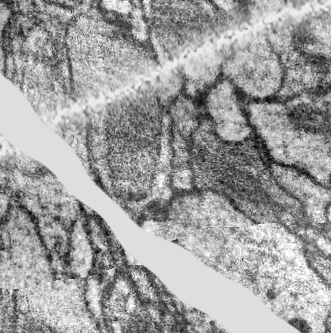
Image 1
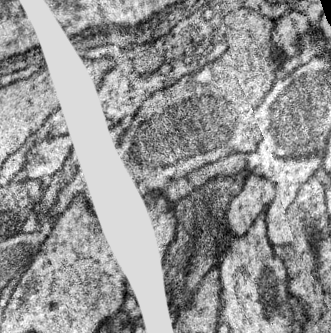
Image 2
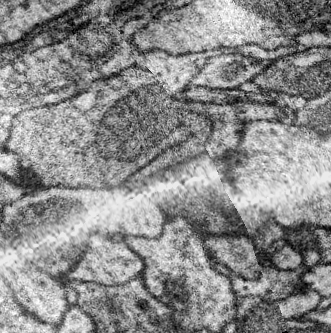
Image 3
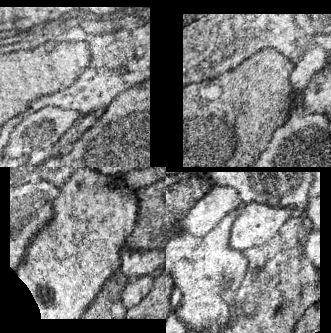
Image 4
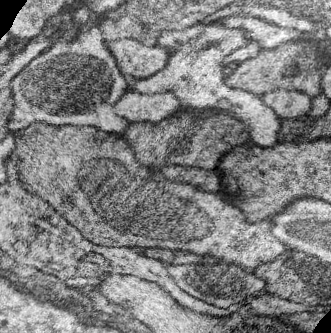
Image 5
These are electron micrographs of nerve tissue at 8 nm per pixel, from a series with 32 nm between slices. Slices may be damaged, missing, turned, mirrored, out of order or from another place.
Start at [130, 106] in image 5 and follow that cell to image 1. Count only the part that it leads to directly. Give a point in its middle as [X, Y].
[223, 106]

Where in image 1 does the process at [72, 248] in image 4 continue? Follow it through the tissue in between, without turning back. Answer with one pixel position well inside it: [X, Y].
[261, 267]

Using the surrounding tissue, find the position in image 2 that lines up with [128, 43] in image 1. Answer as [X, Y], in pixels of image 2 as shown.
[266, 69]

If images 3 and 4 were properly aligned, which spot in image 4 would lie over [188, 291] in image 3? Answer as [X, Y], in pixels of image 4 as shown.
[215, 293]

